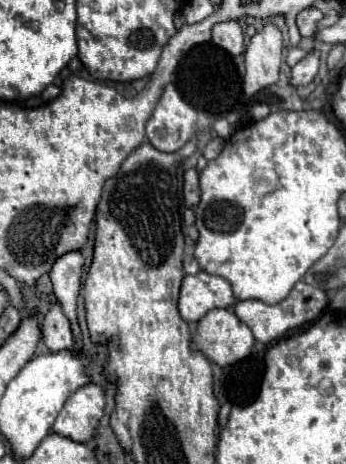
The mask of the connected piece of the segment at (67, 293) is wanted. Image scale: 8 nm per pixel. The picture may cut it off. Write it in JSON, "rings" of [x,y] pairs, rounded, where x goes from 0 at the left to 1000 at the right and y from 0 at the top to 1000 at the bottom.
{"rings":[[[208,541],[208,545],[179,550],[145,584],[145,601],[156,610],[156,636],[185,666],[185,679],[202,688],[225,752],[231,752],[231,700],[225,700],[225,683],[220,683],[220,644],[231,631],[237,580],[243,580],[237,545]]]}

